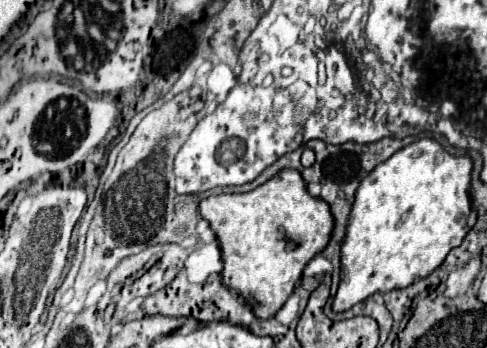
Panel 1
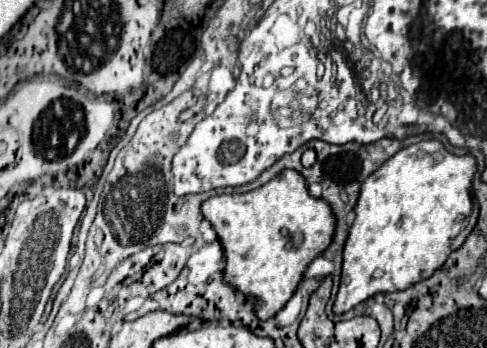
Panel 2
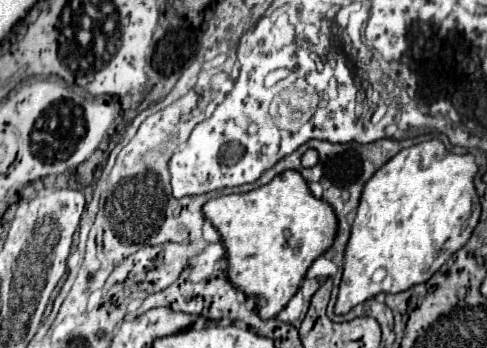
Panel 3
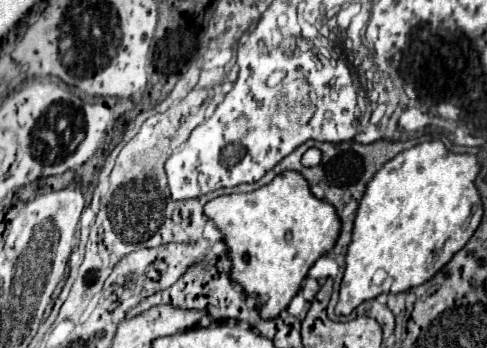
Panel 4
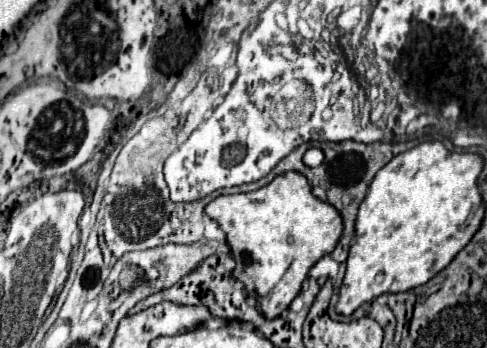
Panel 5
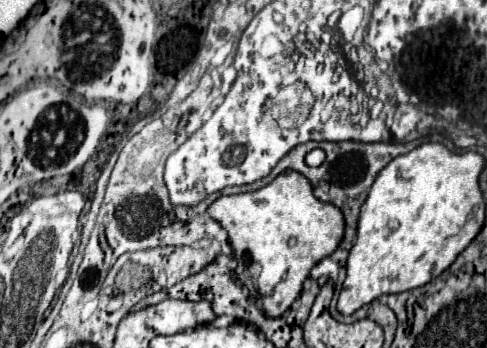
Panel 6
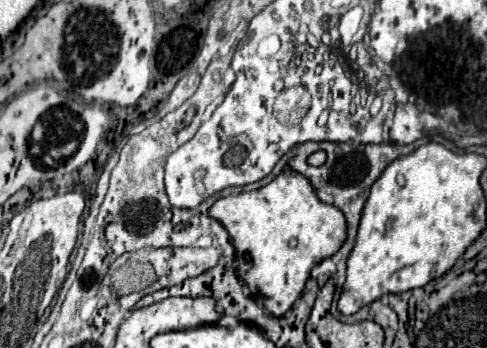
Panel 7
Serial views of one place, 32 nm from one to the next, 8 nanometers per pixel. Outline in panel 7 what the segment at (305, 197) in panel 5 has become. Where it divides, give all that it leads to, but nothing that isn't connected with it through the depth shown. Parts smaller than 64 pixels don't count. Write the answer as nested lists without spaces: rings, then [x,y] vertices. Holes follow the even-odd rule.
[[[282,172],[270,184],[234,196],[218,198],[208,214],[230,234],[236,250],[238,278],[272,316],[282,316],[300,298],[314,266],[338,252],[346,240],[344,214],[316,198],[312,184],[298,172]]]

